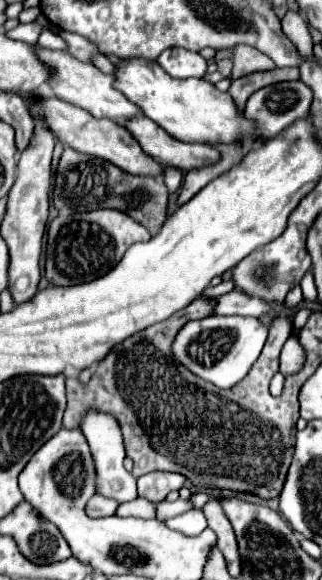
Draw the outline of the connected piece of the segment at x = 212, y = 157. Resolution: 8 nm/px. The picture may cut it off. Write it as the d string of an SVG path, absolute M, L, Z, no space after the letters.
M143 115L127 119L125 129L135 137L141 149L161 165L179 167L187 172L191 167L203 167L219 159L217 149L203 143L175 141L173 137L167 137L167 133L159 129L159 125L147 121L147 117Z

